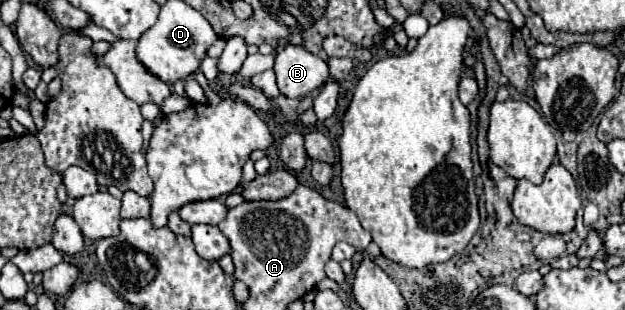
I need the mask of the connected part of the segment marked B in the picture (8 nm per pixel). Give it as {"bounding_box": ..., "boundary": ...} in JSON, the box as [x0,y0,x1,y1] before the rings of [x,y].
{"bounding_box":[273,46,329,98],"boundary":[[[285,46],[279,50],[273,70],[277,74],[279,92],[287,98],[305,98],[329,76],[327,62],[301,50],[301,46]]]}

